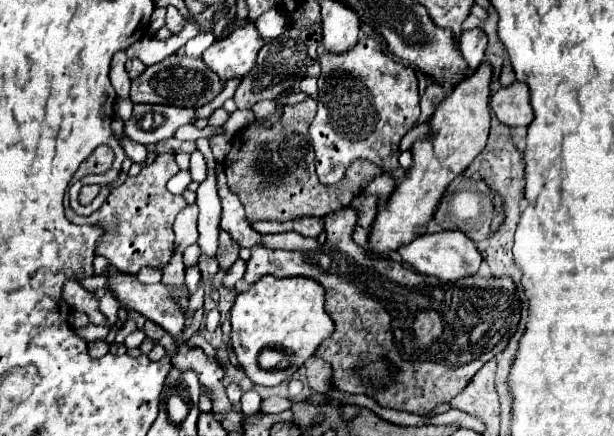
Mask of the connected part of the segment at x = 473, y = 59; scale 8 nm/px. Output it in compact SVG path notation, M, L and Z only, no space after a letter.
M482 28L466 30L460 36L460 54L472 70L476 70L484 60L484 50L486 50L486 34Z

